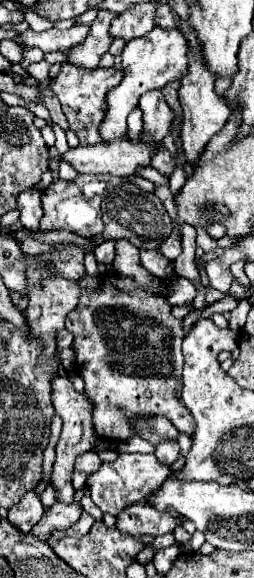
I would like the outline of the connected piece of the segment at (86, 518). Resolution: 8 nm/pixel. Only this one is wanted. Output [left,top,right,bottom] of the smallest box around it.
[52,512,94,538]

